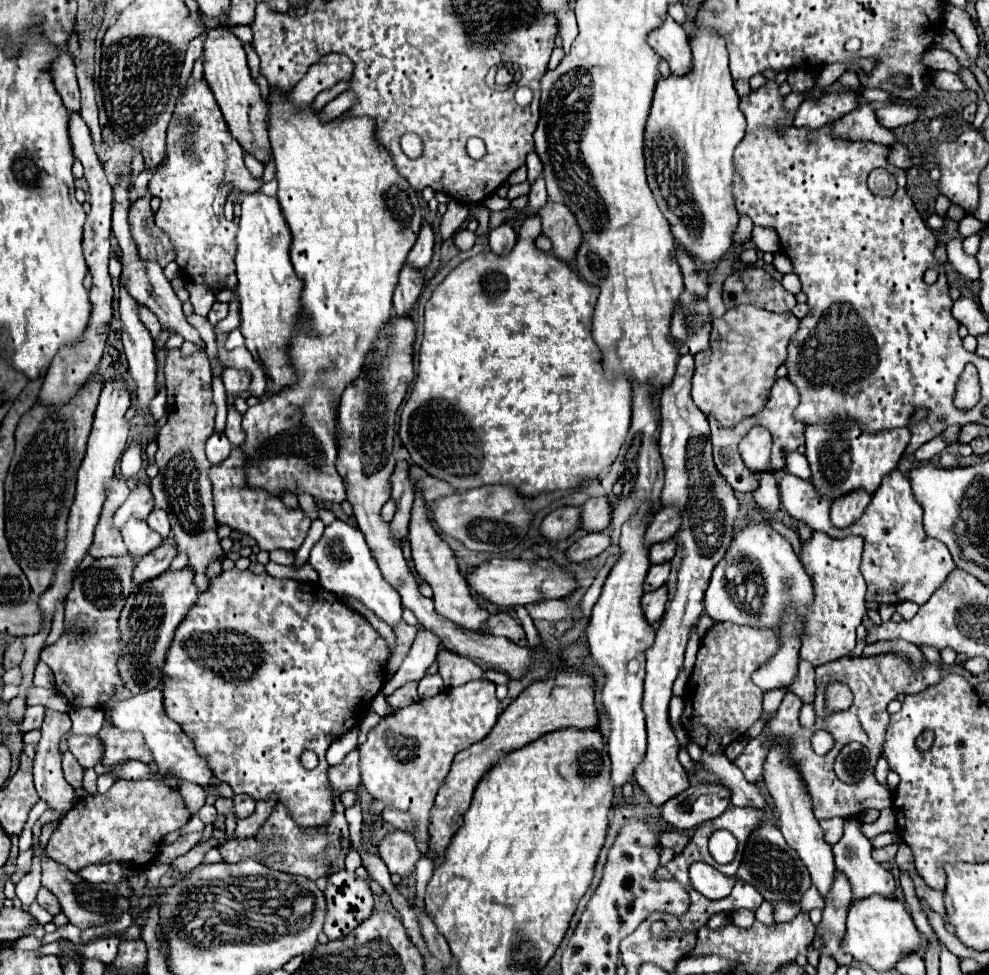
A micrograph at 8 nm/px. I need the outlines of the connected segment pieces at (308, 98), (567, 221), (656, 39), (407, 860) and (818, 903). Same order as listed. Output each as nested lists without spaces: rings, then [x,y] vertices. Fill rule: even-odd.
[[[326,54],[326,56],[322,56],[322,60],[326,60],[326,64],[324,62],[314,64],[308,70],[308,74],[290,90],[288,100],[294,106],[306,108],[306,106],[312,104],[312,100],[322,90],[328,90],[334,84],[352,78],[354,64],[348,56],[344,56],[344,54]]]
[[[546,202],[538,212],[542,218],[542,234],[552,240],[552,250],[558,252],[558,260],[568,262],[576,256],[576,248],[580,248],[582,232],[572,212],[568,212],[568,206],[558,204],[558,214],[554,208],[553,202]]]
[[[668,14],[664,24],[648,34],[648,44],[654,52],[670,64],[674,74],[686,74],[692,66],[692,52],[688,46],[688,36],[680,24],[676,24]]]
[[[406,832],[388,834],[384,842],[378,846],[378,850],[390,874],[400,874],[402,878],[414,872],[414,866],[422,856],[416,848],[416,840]]]
[[[810,888],[804,896],[802,896],[802,910],[810,912],[812,908],[824,908],[824,898],[820,898],[818,888]]]

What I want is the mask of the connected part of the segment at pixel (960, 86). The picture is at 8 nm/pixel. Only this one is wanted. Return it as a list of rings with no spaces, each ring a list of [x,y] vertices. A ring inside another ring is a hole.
[[[939,71],[934,76],[932,84],[941,90],[945,91],[964,91],[966,90],[966,86],[964,86],[964,82],[956,76],[956,74],[950,74],[948,72]]]

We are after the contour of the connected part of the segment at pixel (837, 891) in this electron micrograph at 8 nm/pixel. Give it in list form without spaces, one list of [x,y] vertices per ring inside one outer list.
[[[836,870],[832,888],[826,896],[826,908],[822,910],[820,934],[824,938],[824,948],[820,950],[820,954],[832,956],[840,948],[846,930],[846,914],[850,902],[852,902],[852,888],[848,884],[848,878],[842,876],[840,870]]]

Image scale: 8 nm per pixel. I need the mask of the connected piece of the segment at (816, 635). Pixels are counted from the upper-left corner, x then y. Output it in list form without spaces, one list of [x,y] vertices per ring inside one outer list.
[[[812,532],[810,540],[802,542],[800,548],[800,562],[806,570],[806,574],[812,580],[814,598],[806,612],[806,624],[802,628],[802,648],[800,648],[800,660],[810,662],[814,668],[834,662],[842,656],[848,656],[854,650],[856,644],[856,626],[866,616],[866,582],[860,574],[860,558],[862,558],[862,538],[860,536],[846,536],[846,538],[830,538],[824,532]]]

